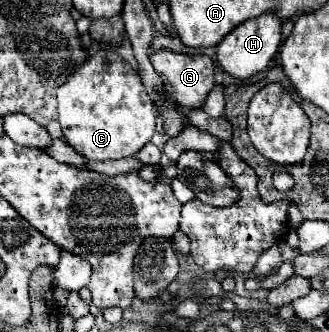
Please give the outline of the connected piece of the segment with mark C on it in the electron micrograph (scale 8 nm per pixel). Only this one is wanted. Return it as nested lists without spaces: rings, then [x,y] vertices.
[[[105,49],[89,55],[87,61],[57,89],[57,109],[67,143],[87,159],[105,161],[135,155],[155,131],[155,107],[145,85],[139,81],[139,73],[121,55]]]

